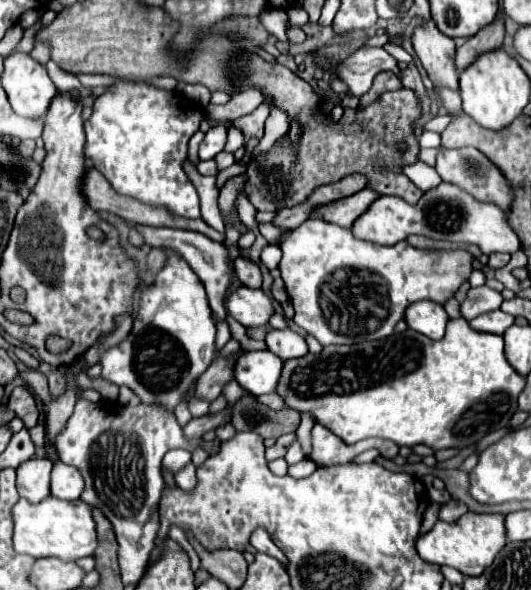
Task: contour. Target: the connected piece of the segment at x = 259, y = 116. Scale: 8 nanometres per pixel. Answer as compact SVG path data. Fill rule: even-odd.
M261 103L251 115L245 115L245 117L233 121L233 125L245 133L245 141L249 137L261 139L263 137L263 125L265 125L265 119L269 117L269 111L271 111L271 107L267 103Z

